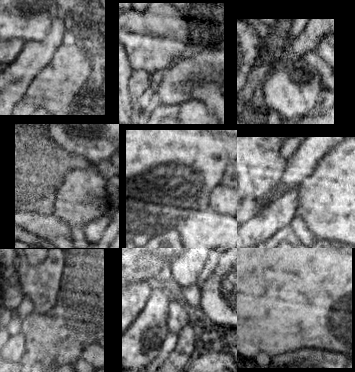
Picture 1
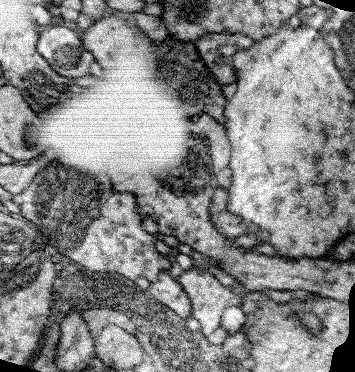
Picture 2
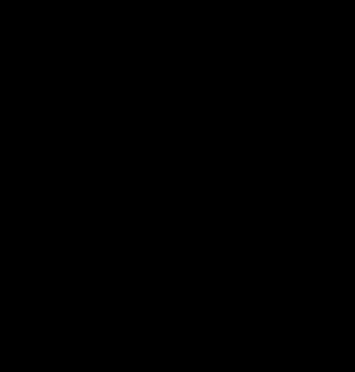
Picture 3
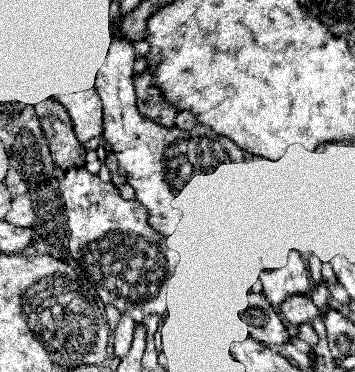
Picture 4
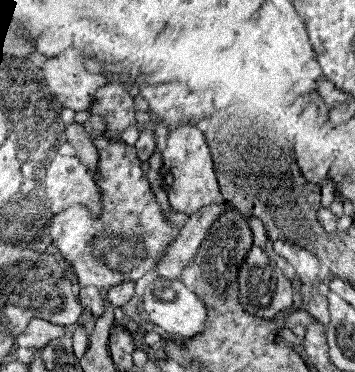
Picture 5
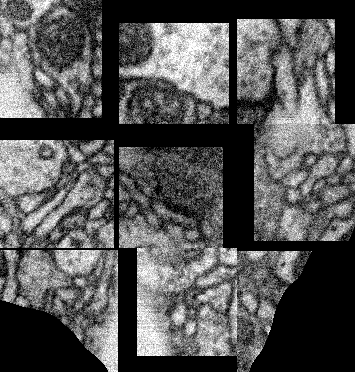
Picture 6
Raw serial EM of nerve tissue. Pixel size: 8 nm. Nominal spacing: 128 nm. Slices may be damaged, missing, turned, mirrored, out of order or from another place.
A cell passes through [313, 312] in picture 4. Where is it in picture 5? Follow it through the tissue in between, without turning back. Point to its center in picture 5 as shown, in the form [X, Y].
[341, 288]

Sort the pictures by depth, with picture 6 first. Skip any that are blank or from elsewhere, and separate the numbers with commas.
6, 1, 5, 2, 4

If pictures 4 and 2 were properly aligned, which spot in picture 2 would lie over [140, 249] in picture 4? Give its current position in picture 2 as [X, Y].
[89, 186]

